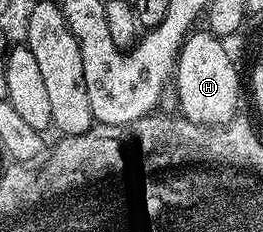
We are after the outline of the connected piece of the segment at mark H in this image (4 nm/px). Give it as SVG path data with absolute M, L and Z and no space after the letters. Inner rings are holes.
M191 31L179 46L173 87L179 96L178 112L187 120L203 125L226 125L240 112L239 73L222 40L210 31Z

